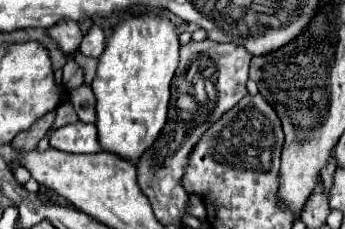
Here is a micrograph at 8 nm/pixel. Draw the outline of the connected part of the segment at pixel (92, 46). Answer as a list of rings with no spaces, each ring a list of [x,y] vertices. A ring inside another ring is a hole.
[[[92,26],[80,44],[80,52],[84,56],[98,58],[102,54],[102,50],[104,50],[104,32],[98,26]]]

